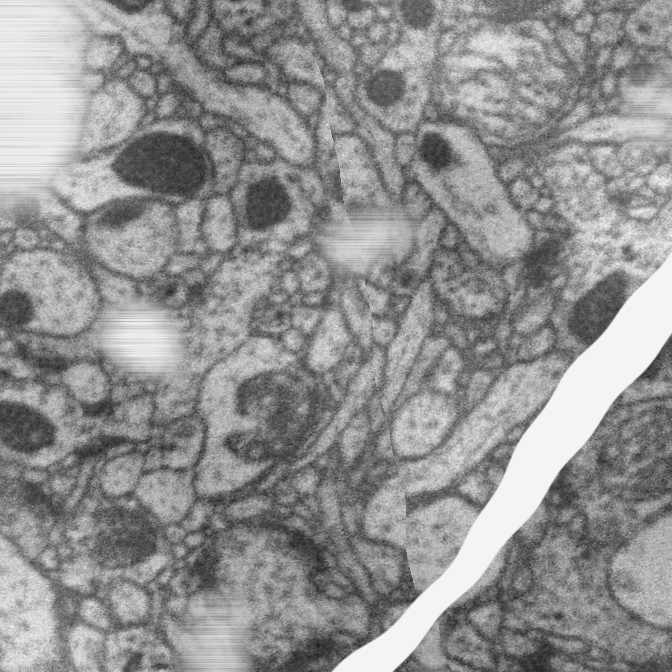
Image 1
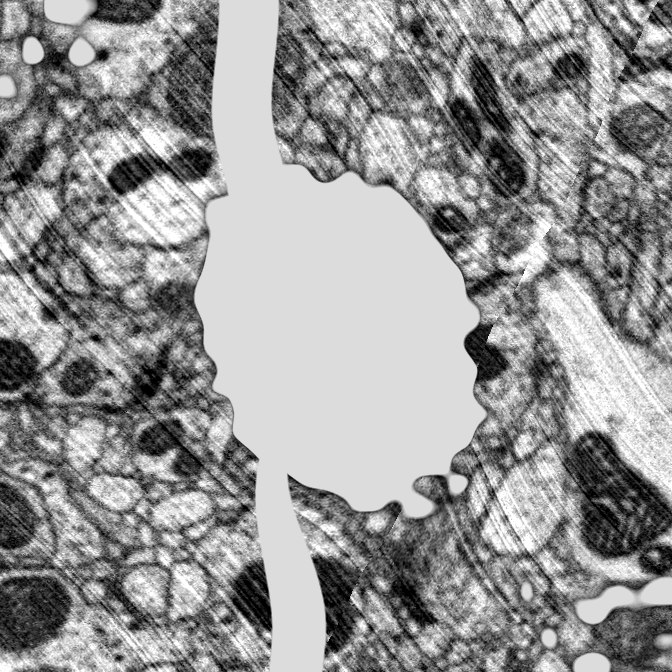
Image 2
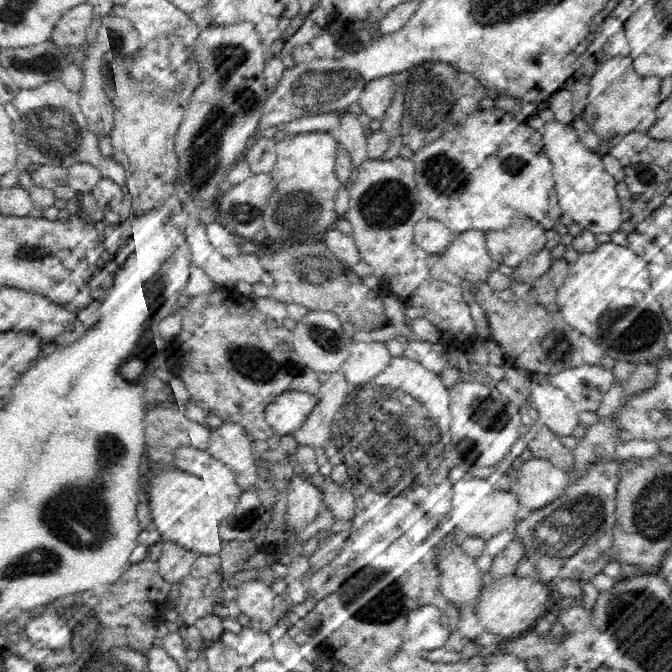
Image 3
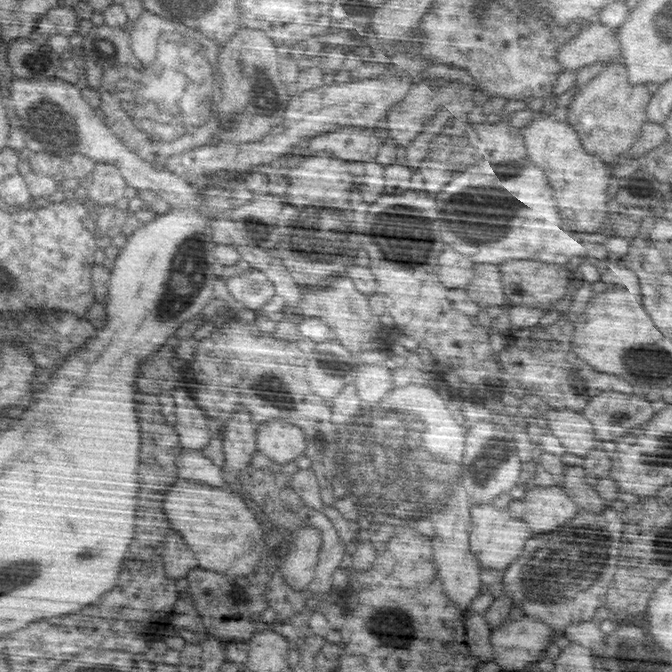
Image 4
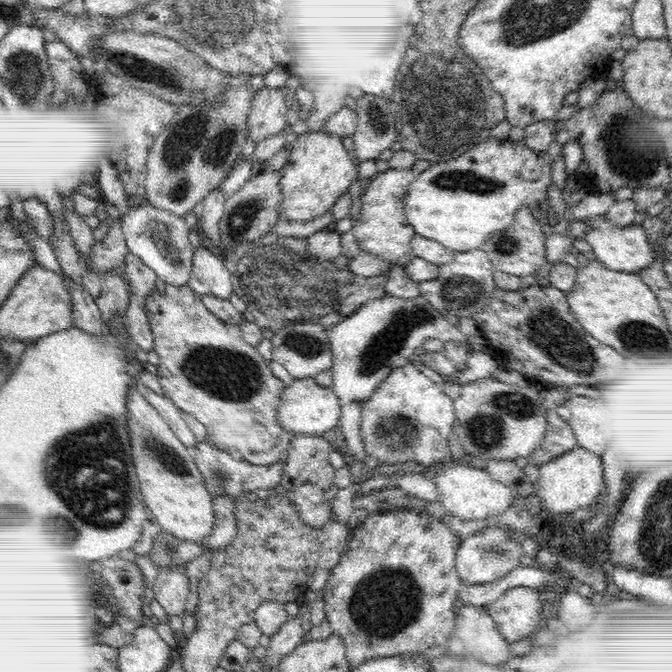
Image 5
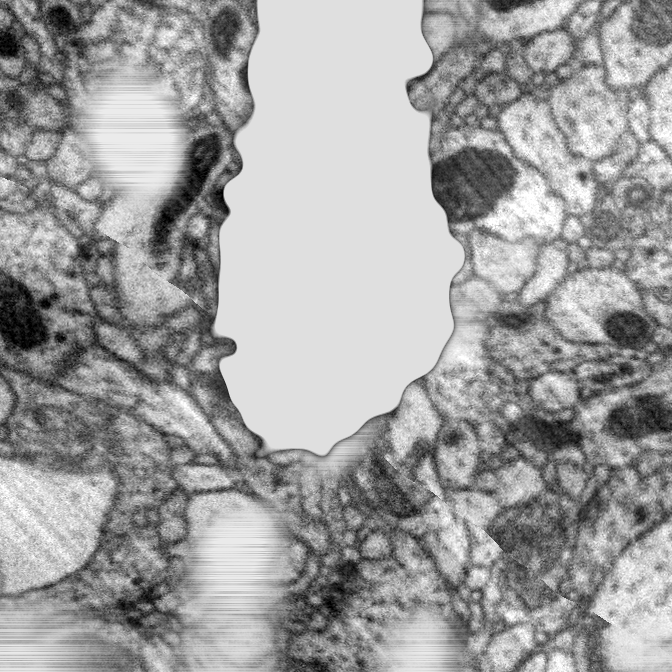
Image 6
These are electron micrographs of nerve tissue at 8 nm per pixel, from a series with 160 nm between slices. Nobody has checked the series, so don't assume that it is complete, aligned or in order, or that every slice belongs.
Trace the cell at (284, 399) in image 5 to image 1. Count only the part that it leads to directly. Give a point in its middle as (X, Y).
(425, 421)

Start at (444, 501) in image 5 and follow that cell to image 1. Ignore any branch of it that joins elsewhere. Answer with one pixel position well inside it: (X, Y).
(168, 495)

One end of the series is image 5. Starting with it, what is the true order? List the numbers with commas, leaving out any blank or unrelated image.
5, 2, 3, 4, 6, 1

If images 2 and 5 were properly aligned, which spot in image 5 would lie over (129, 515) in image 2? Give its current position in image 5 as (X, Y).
(543, 516)

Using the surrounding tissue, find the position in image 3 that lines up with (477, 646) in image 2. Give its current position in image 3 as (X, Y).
(222, 633)

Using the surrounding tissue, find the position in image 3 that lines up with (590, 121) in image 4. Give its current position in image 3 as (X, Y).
(592, 118)

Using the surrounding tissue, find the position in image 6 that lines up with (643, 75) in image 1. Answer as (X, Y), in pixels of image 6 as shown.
(8, 49)

